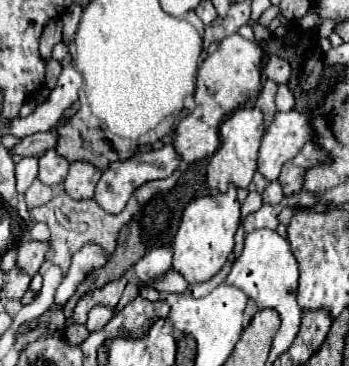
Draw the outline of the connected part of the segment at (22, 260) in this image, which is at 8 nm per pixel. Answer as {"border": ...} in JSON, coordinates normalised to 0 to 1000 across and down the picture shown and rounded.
{"border":[[[80,658],[63,664],[52,675],[52,702],[46,702],[46,730],[63,746],[80,746],[86,757],[97,746],[109,746],[115,724],[132,713],[132,686],[138,686],[138,664],[115,664],[115,658]]]}

